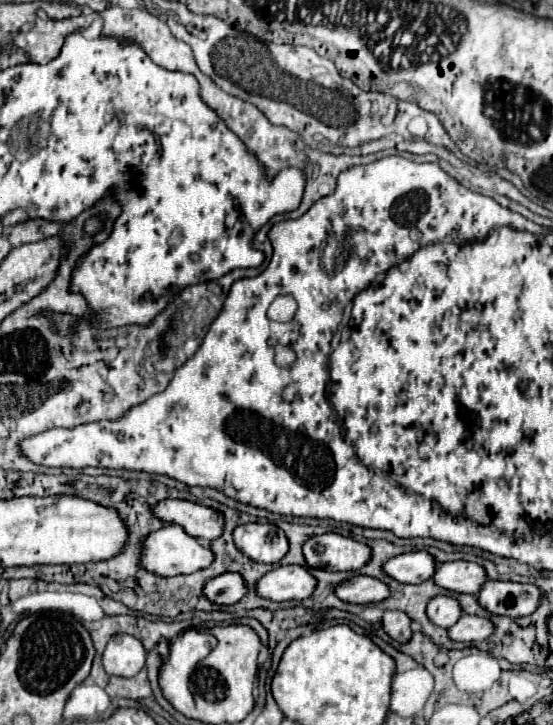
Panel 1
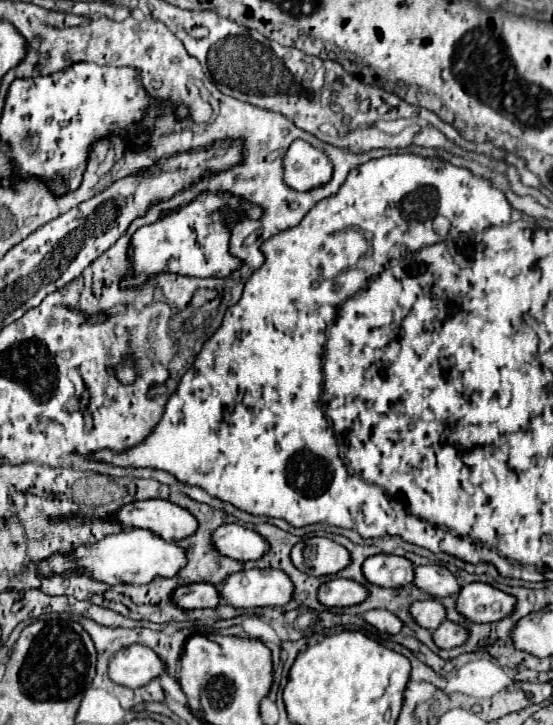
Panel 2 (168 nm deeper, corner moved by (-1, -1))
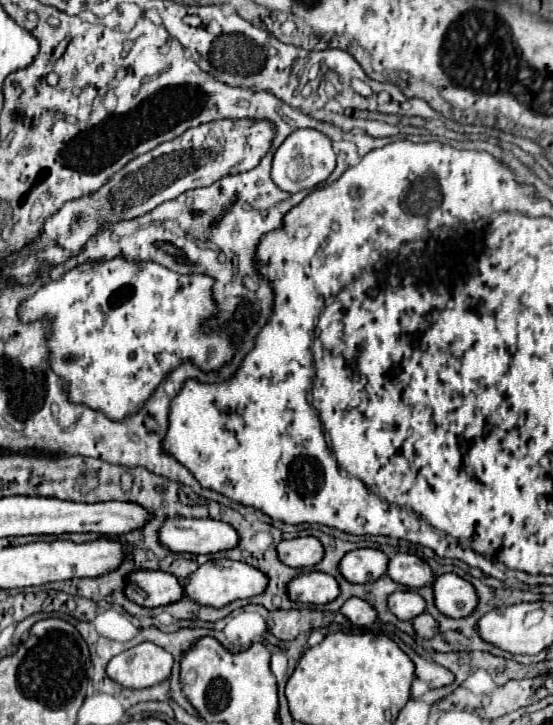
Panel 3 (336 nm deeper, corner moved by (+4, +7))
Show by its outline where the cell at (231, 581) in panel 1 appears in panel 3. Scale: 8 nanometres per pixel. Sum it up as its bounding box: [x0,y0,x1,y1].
[126,570,184,608]

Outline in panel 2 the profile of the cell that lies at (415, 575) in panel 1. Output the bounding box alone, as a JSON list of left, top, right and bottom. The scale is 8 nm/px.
[363,554,413,588]

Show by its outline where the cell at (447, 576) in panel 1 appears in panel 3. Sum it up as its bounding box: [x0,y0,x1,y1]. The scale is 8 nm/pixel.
[386,554,436,588]

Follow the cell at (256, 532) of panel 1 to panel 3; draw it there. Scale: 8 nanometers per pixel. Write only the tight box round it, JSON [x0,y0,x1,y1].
[160,518,240,554]

